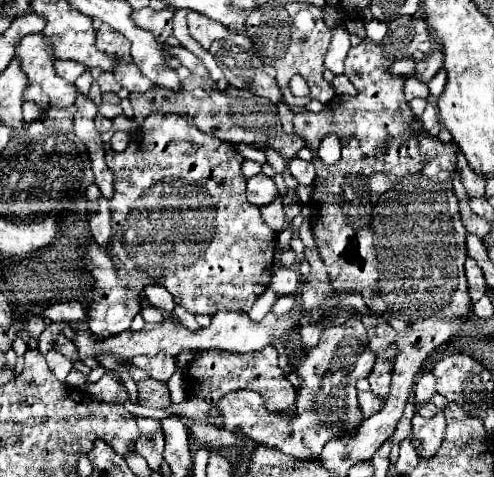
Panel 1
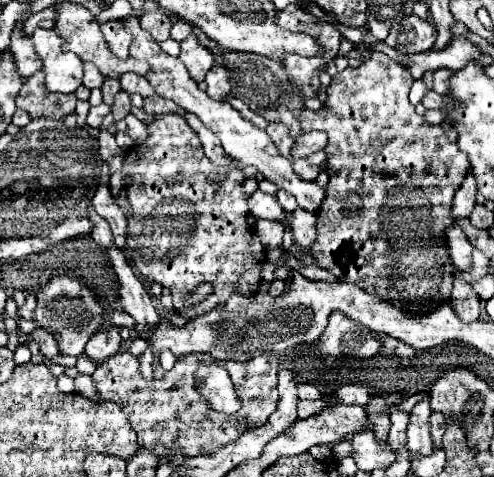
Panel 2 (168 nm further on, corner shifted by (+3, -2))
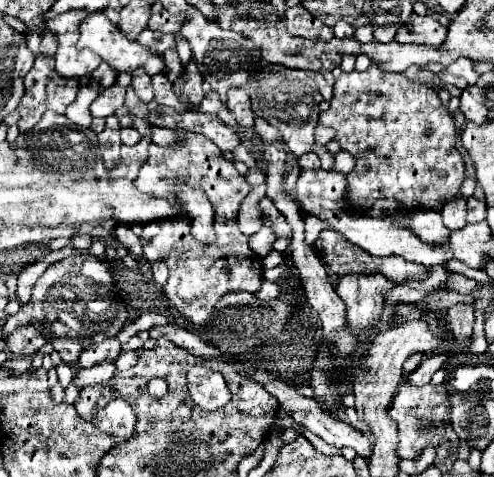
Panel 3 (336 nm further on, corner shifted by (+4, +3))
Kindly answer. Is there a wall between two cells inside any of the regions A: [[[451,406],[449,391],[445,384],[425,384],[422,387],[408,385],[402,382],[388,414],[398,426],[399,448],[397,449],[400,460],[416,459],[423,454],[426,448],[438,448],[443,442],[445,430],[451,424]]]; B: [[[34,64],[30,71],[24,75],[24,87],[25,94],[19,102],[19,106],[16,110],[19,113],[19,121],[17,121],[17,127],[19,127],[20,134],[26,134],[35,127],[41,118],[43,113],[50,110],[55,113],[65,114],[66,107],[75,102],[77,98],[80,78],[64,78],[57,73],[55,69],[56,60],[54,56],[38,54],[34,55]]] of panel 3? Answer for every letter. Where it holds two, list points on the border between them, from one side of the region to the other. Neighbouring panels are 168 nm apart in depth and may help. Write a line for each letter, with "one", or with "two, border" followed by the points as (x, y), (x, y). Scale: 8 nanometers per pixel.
A: one
B: one

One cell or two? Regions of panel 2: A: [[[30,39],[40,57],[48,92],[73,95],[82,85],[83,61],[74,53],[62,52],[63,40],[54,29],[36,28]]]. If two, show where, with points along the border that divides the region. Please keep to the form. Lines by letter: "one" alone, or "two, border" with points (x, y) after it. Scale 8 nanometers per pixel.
A: one

